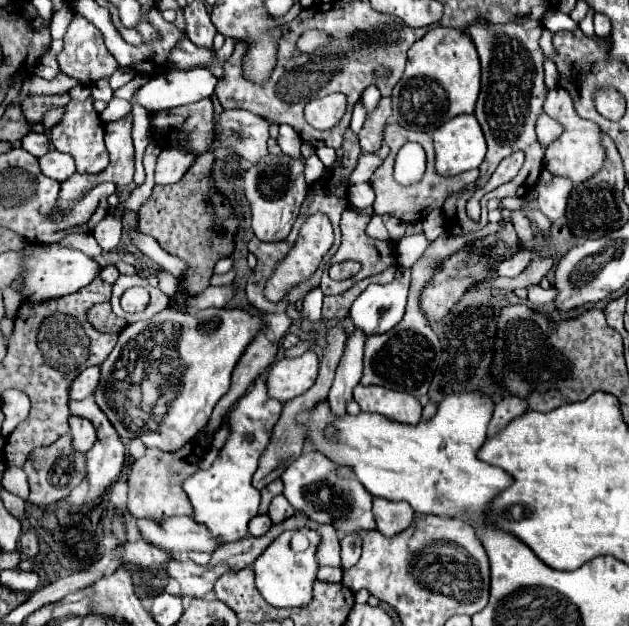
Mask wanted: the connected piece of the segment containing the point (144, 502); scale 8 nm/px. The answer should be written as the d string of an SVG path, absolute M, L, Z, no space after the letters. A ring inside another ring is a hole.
M147 448L145 456L135 460L127 478L127 510L131 516L135 518L165 518L165 516L191 516L189 510L189 498L185 498L185 492L181 488L181 482L185 478L189 478L199 466L197 464L189 464L187 460L179 458L179 454L163 454L163 450L155 450L155 448Z

